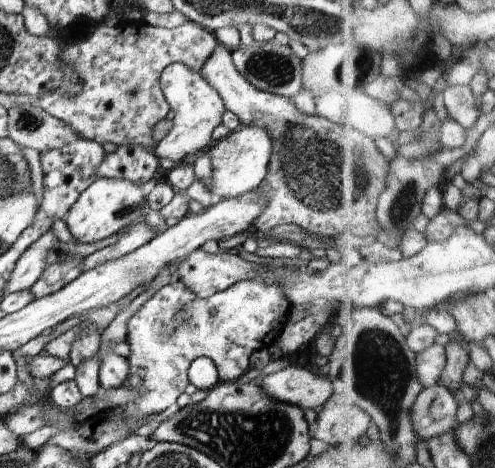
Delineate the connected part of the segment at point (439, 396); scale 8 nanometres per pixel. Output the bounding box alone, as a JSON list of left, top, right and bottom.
[414,384,461,440]

